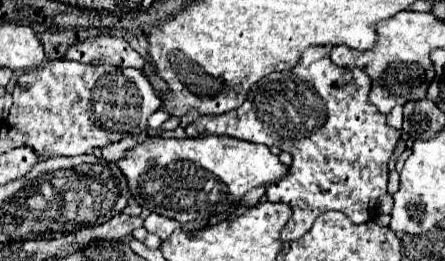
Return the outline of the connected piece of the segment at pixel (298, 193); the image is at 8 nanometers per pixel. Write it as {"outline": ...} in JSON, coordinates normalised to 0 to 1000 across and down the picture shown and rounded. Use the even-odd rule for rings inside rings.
{"outline":[[[703,180],[703,188],[685,188],[681,226],[676,226],[676,241],[672,241],[667,257],[645,264],[645,272],[631,272],[631,280],[609,280],[604,295],[591,295],[578,326],[569,326],[564,349],[560,349],[560,364],[555,364],[555,379],[551,379],[551,395],[546,395],[537,418],[524,418],[524,425],[501,433],[501,441],[447,448],[443,464],[425,471],[416,502],[420,502],[425,525],[443,525],[443,517],[452,517],[452,510],[461,510],[461,517],[492,517],[492,525],[506,517],[506,525],[551,533],[551,540],[569,540],[569,548],[591,548],[591,556],[627,556],[636,579],[649,579],[649,586],[658,594],[658,625],[654,625],[649,678],[640,678],[640,686],[631,686],[631,693],[604,709],[604,716],[600,716],[600,762],[604,762],[604,770],[622,770],[622,778],[645,778],[645,785],[658,801],[658,831],[649,839],[649,854],[645,854],[640,877],[631,885],[631,916],[636,916],[636,923],[667,923],[672,908],[681,908],[681,900],[699,877],[703,847],[708,847],[721,816],[730,816],[730,808],[766,808],[766,816],[775,816],[793,854],[825,854],[825,847],[834,847],[834,839],[843,831],[843,816],[847,816],[847,762],[852,762],[861,739],[870,739],[870,678],[874,678],[870,625],[874,625],[874,609],[879,609],[879,594],[883,594],[883,579],[888,579],[888,556],[892,556],[897,533],[901,533],[901,494],[888,494],[888,487],[870,479],[870,441],[852,433],[847,410],[829,387],[829,372],[825,372],[829,349],[834,349],[834,303],[829,303],[811,264],[789,264],[789,272],[766,264],[766,257],[757,257],[757,249],[739,226],[739,195],[735,195],[730,180]]]}

